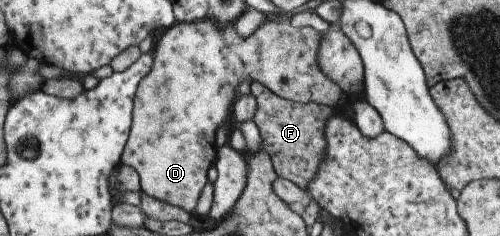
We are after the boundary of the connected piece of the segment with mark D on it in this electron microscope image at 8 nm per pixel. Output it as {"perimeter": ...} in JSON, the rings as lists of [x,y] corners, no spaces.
{"perimeter":[[[205,18],[201,21],[192,22],[176,22],[172,25],[165,33],[159,43],[155,45],[155,49],[151,50],[153,63],[151,71],[143,77],[139,82],[138,88],[136,89],[134,95],[134,104],[132,105],[132,124],[130,127],[130,132],[127,138],[127,143],[125,144],[122,156],[121,165],[131,166],[139,174],[140,177],[140,189],[145,192],[149,197],[158,199],[159,201],[174,205],[177,208],[184,209],[189,214],[192,213],[193,209],[196,209],[197,202],[200,198],[200,193],[203,187],[208,182],[207,171],[214,165],[216,160],[216,131],[219,125],[225,122],[225,117],[231,110],[234,103],[235,97],[239,94],[237,91],[237,86],[240,81],[249,79],[250,81],[255,81],[262,83],[267,86],[275,95],[285,98],[286,100],[291,100],[294,102],[299,102],[306,104],[313,102],[322,106],[327,106],[333,109],[340,108],[341,103],[341,88],[334,81],[331,81],[318,66],[318,49],[322,38],[316,29],[313,28],[294,28],[290,25],[289,21],[281,22],[266,22],[258,31],[252,33],[249,37],[240,38],[237,32],[234,30],[234,23],[226,24],[225,26],[219,26],[215,19]]]}

